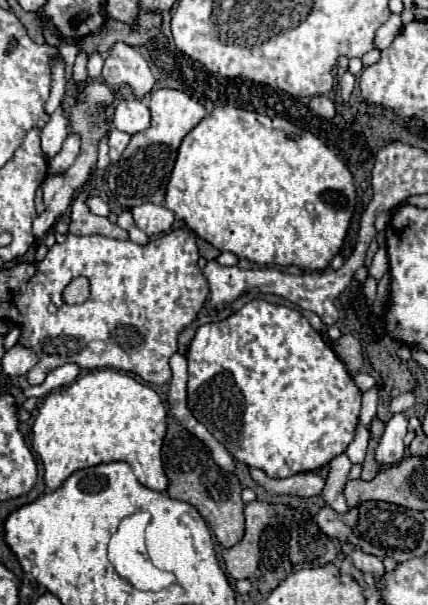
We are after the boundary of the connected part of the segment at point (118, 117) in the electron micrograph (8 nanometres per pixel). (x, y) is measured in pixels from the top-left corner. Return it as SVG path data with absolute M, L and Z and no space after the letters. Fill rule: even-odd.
M121 100L115 108L113 126L127 134L143 132L151 126L151 112L145 100Z

